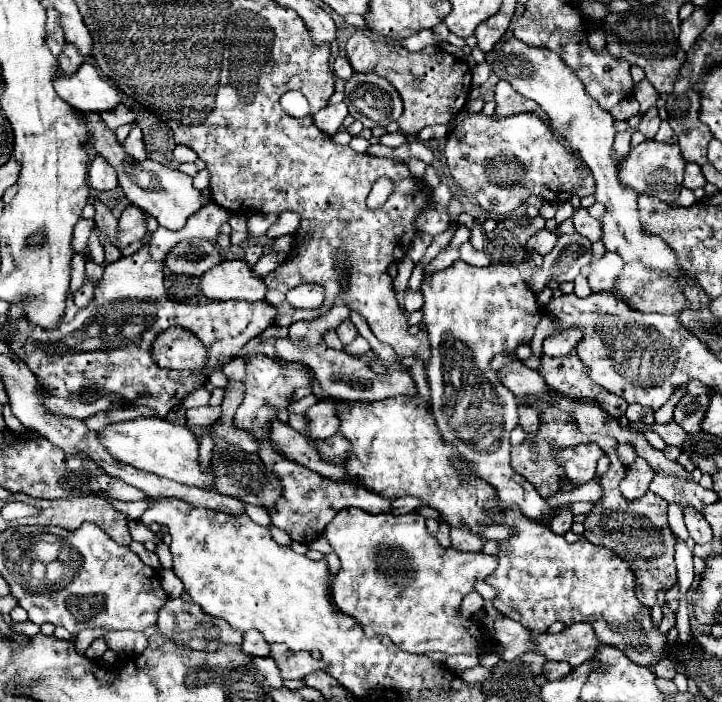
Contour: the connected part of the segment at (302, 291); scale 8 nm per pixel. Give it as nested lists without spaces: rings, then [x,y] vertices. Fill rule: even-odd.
[[[301,284],[293,290],[289,290],[287,300],[291,302],[291,306],[295,308],[303,308],[303,310],[315,310],[323,304],[325,300],[325,288],[319,284]]]

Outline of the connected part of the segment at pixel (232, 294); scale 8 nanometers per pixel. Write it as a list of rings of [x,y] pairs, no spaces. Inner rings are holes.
[[[225,260],[201,276],[201,290],[213,302],[245,300],[257,302],[265,298],[265,284],[255,278],[249,264],[243,260]]]

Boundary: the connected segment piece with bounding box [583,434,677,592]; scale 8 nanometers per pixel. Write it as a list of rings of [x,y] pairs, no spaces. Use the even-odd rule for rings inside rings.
[[[591,434],[591,442],[599,444],[609,454],[611,470],[601,476],[603,498],[601,502],[595,504],[593,512],[587,514],[585,532],[583,532],[585,538],[597,546],[605,546],[617,552],[617,556],[629,564],[629,568],[633,570],[637,582],[643,586],[645,592],[651,592],[651,590],[657,592],[663,586],[673,586],[677,580],[674,560],[677,536],[671,532],[667,524],[667,502],[653,492],[647,492],[645,496],[635,500],[627,500],[619,492],[619,482],[625,476],[625,468],[621,466],[615,454],[617,442],[613,442],[611,438],[605,438],[603,434]]]

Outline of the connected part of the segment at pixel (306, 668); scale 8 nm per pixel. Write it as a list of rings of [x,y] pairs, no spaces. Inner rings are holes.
[[[271,644],[271,658],[277,662],[281,670],[281,678],[301,680],[305,674],[313,670],[325,670],[325,660],[315,660],[309,652],[289,652],[285,644]]]

